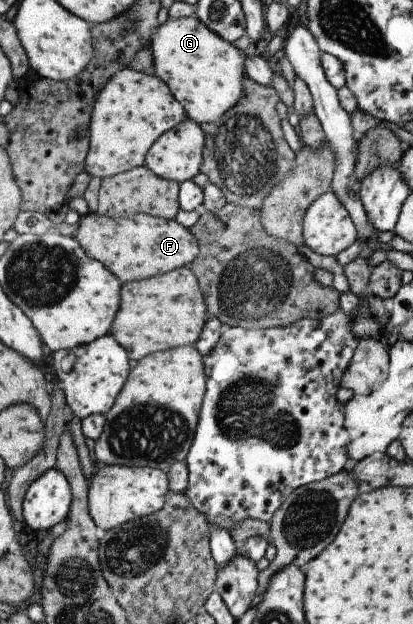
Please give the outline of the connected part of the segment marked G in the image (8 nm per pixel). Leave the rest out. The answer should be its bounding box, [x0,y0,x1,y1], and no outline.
[148,16,251,124]

